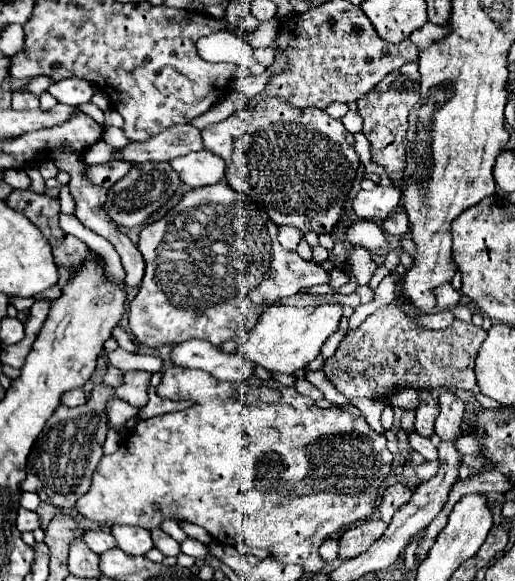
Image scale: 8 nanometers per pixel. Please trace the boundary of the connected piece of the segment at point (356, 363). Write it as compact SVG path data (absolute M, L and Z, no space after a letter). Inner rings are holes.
M376 310L359 328L347 332L323 372L347 398L387 400L405 388L473 390L473 360L485 336L483 328L459 318L445 330L425 330L401 310Z

